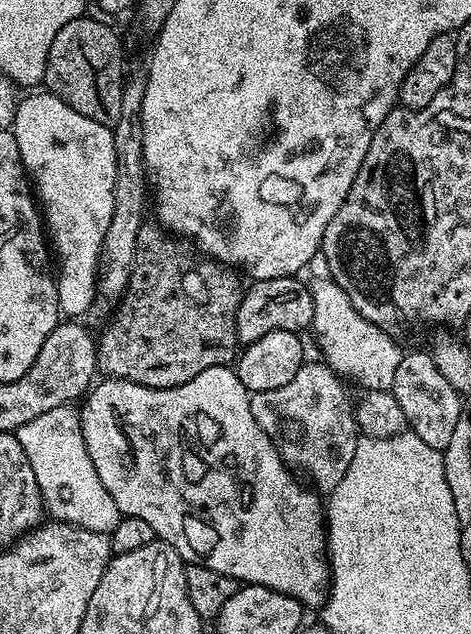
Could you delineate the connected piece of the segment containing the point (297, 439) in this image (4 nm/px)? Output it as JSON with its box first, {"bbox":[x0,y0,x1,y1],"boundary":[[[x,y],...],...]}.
{"bbox":[251,364,357,495],"boundary":[[[303,364],[285,387],[251,394],[251,410],[253,419],[288,466],[304,469],[315,480],[314,488],[330,495],[341,483],[341,475],[349,471],[349,463],[353,463],[357,426],[353,401],[343,390],[344,382],[330,365],[318,364]]]}

